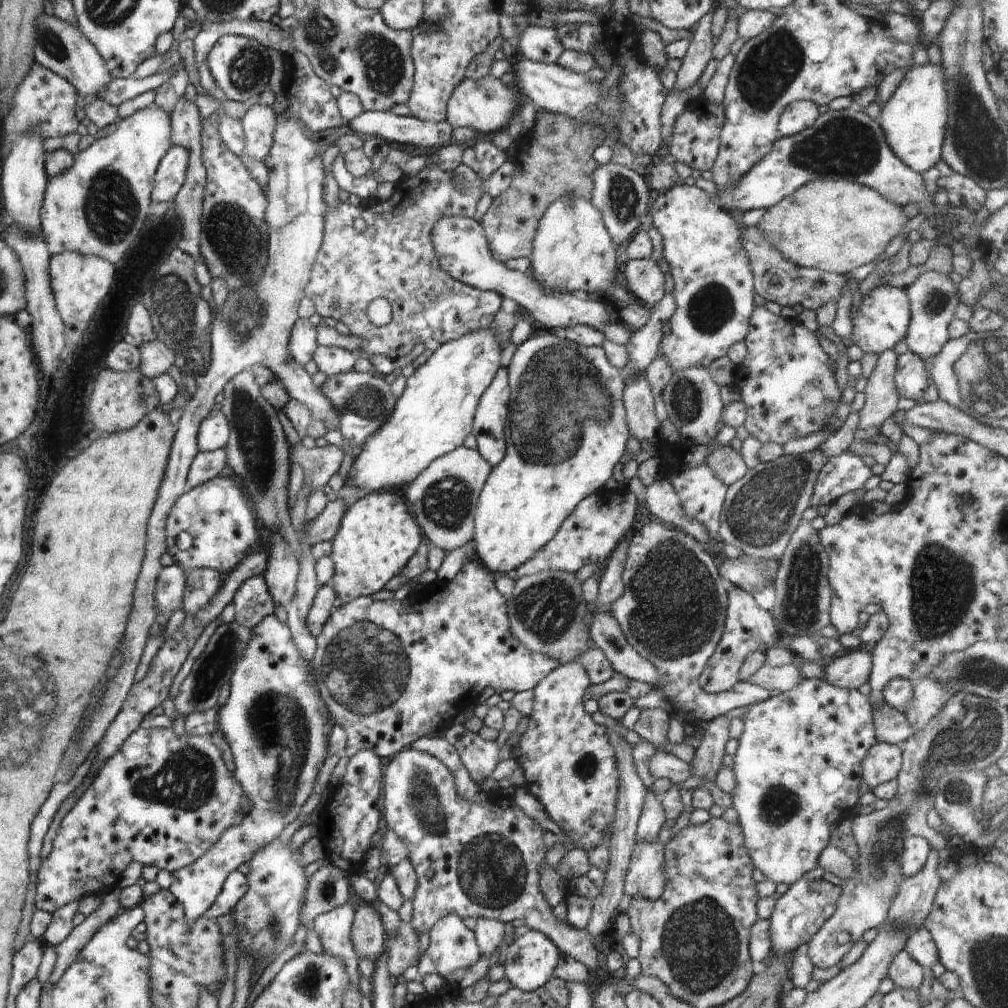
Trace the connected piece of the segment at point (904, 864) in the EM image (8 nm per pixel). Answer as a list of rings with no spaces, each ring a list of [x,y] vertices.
[[[916,835],[897,837],[894,841],[894,852],[898,854],[901,873],[908,878],[922,870],[930,846],[925,838]]]

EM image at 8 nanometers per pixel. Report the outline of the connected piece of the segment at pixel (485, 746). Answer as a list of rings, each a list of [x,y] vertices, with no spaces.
[[[460,724],[452,725],[444,733],[445,739],[456,748],[470,778],[480,786],[499,763],[496,741],[484,740],[479,733],[473,733]]]

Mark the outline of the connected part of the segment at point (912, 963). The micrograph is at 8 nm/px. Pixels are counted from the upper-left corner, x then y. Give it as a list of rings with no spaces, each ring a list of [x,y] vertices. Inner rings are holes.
[[[904,949],[897,952],[889,966],[887,976],[895,987],[918,991],[924,978],[923,966],[920,966]]]

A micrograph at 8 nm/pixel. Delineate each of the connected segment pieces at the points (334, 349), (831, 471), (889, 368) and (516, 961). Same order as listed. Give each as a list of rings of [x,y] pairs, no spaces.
[[[318,345],[312,359],[318,370],[329,377],[352,370],[357,358],[358,355],[352,351],[337,346]]]
[[[846,451],[830,457],[819,470],[810,506],[829,506],[842,495],[863,488],[872,475],[871,468],[854,452]]]
[[[885,350],[879,358],[865,388],[865,403],[859,411],[859,421],[855,438],[863,442],[873,442],[880,433],[880,427],[886,418],[894,416],[898,410],[898,400],[894,373],[898,355],[892,350]]]
[[[532,929],[515,938],[506,947],[506,952],[502,965],[506,978],[513,987],[528,992],[550,980],[562,954],[544,933]]]

